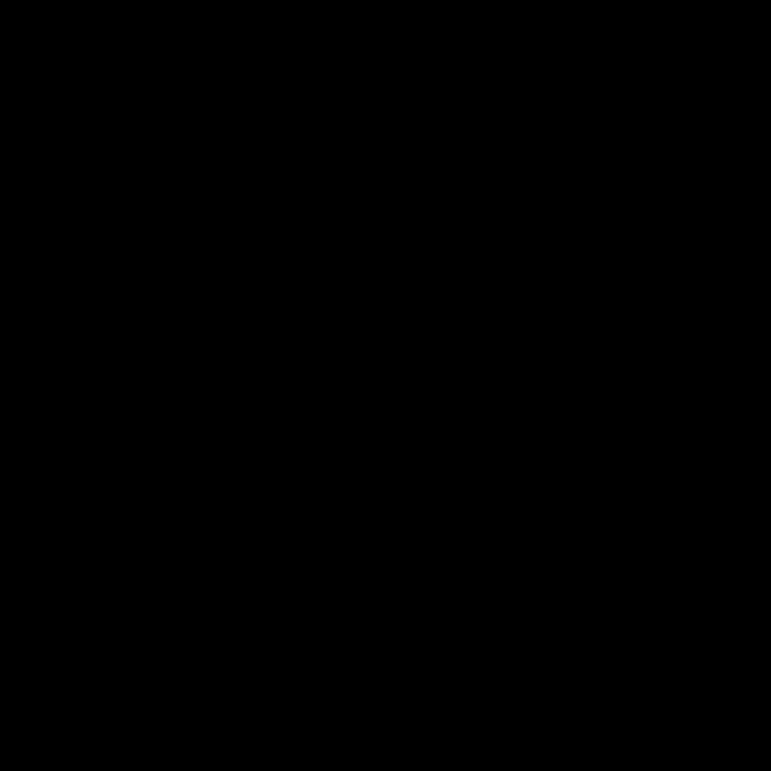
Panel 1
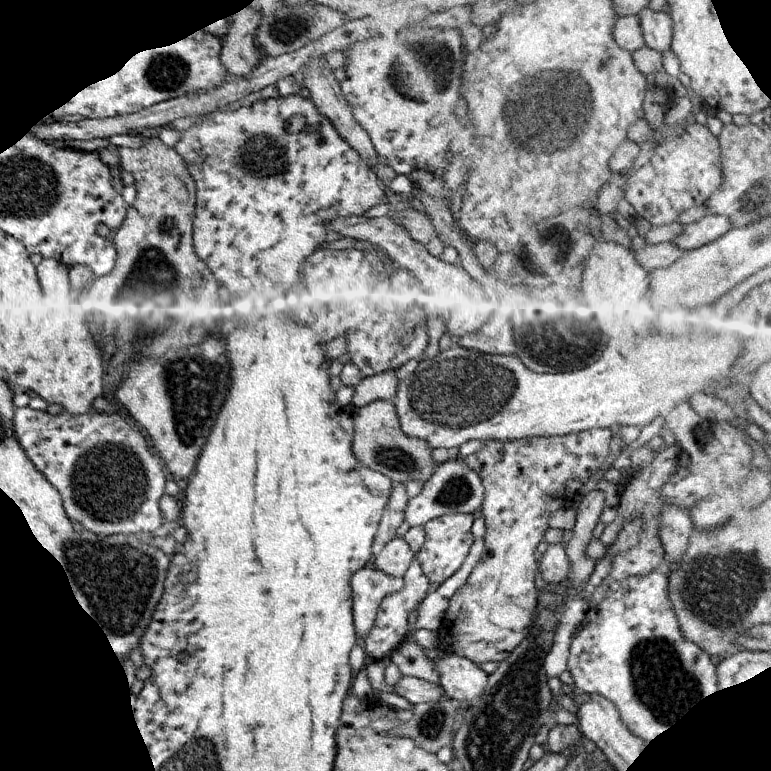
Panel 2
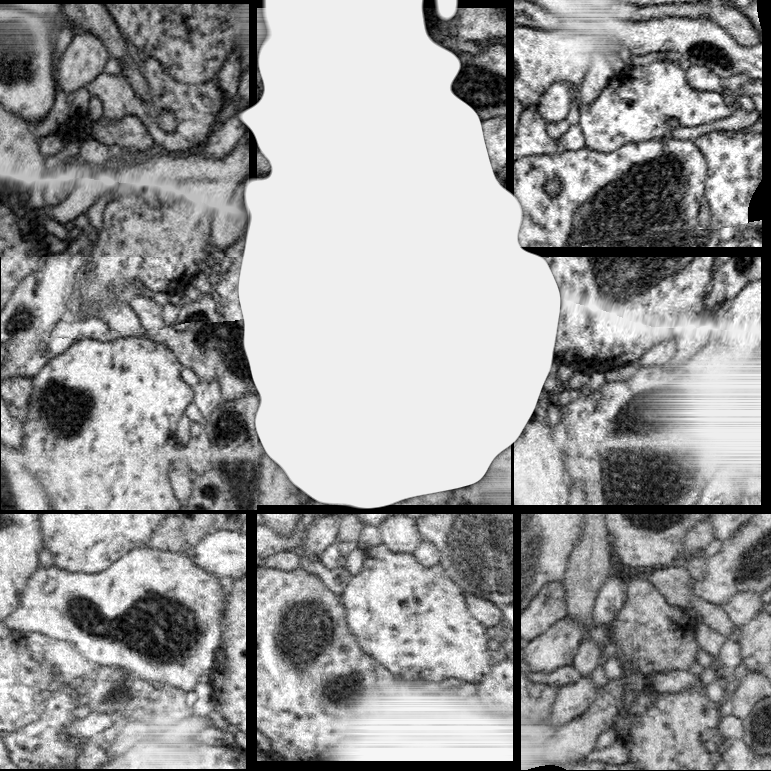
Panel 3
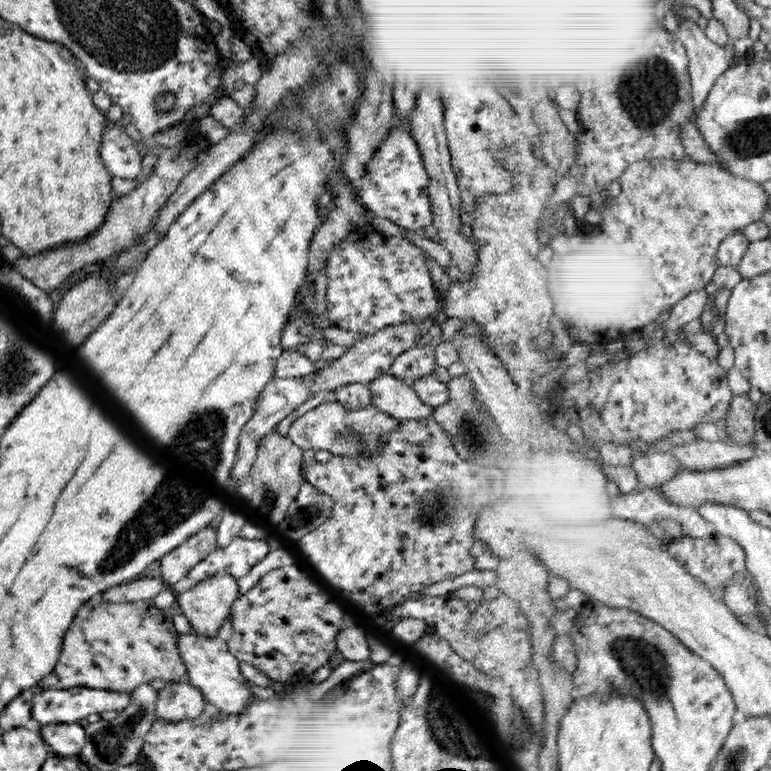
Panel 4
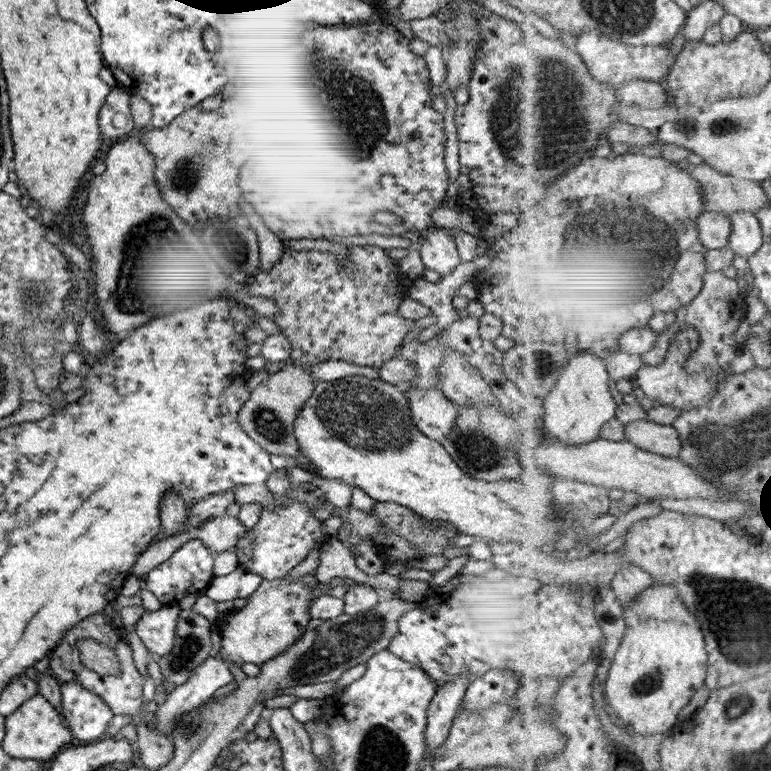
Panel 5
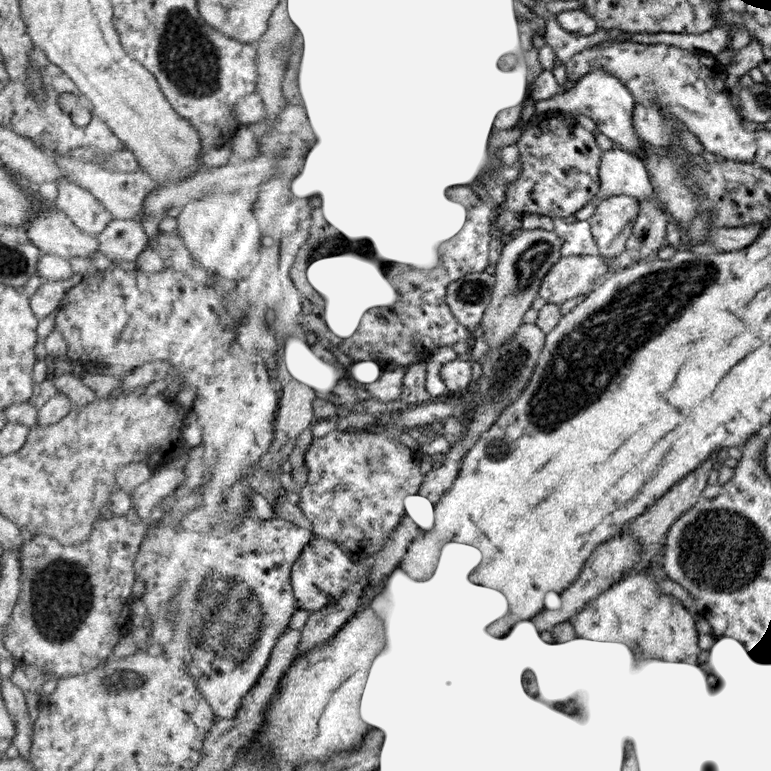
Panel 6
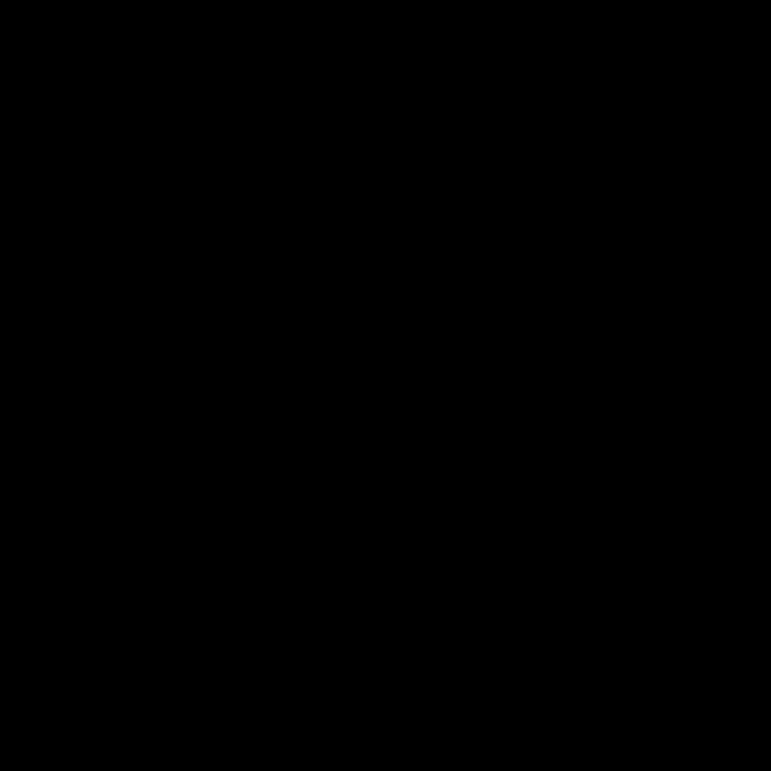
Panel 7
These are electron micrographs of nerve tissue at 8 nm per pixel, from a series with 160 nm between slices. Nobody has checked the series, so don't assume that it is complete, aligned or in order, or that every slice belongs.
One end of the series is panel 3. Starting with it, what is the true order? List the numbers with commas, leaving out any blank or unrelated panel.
3, 5, 2, 4, 6

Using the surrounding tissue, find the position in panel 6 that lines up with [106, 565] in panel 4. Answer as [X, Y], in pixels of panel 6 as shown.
[714, 265]

